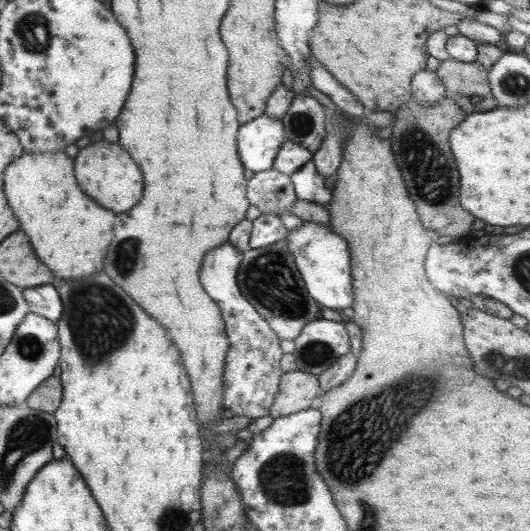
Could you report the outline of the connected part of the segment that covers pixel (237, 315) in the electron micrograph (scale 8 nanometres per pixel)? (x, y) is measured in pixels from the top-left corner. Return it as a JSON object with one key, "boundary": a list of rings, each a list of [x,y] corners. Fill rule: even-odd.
{"boundary":[[[222,242],[222,246],[206,250],[206,256],[202,258],[199,267],[199,283],[220,309],[224,333],[228,339],[222,366],[223,409],[234,413],[236,417],[244,416],[254,420],[269,415],[269,407],[274,400],[283,373],[278,365],[283,353],[278,345],[280,338],[240,294],[236,284],[236,274],[242,257],[242,250],[234,248],[230,242]]]}

